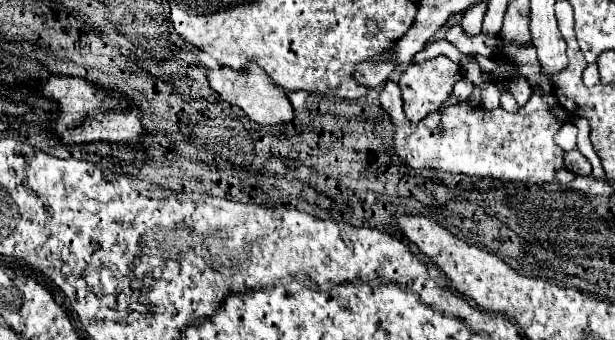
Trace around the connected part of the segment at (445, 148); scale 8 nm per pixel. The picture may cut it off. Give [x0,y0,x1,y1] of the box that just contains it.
[380,46,564,184]

